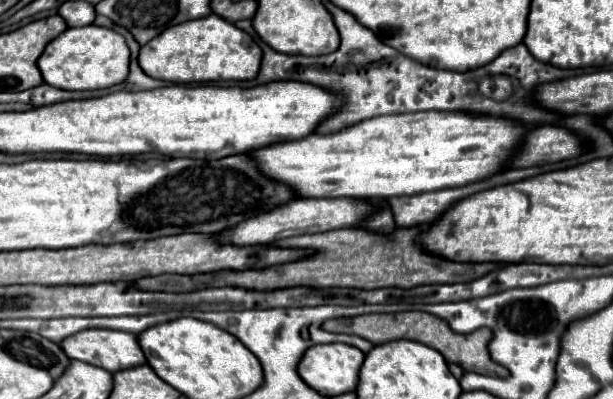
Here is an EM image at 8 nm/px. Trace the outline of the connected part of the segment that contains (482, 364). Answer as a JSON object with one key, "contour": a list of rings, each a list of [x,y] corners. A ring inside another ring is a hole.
{"contour":[[[405,311],[405,313],[391,313],[391,315],[359,315],[351,319],[331,319],[325,321],[323,327],[331,333],[349,333],[349,335],[359,335],[373,345],[381,345],[393,339],[411,339],[419,341],[423,345],[429,345],[437,349],[447,363],[457,363],[465,371],[475,371],[481,375],[491,375],[491,377],[509,377],[509,371],[503,365],[497,365],[491,355],[489,355],[489,341],[493,339],[493,331],[483,327],[477,329],[469,335],[455,333],[447,321],[431,315],[431,313],[421,313],[421,311]]]}

